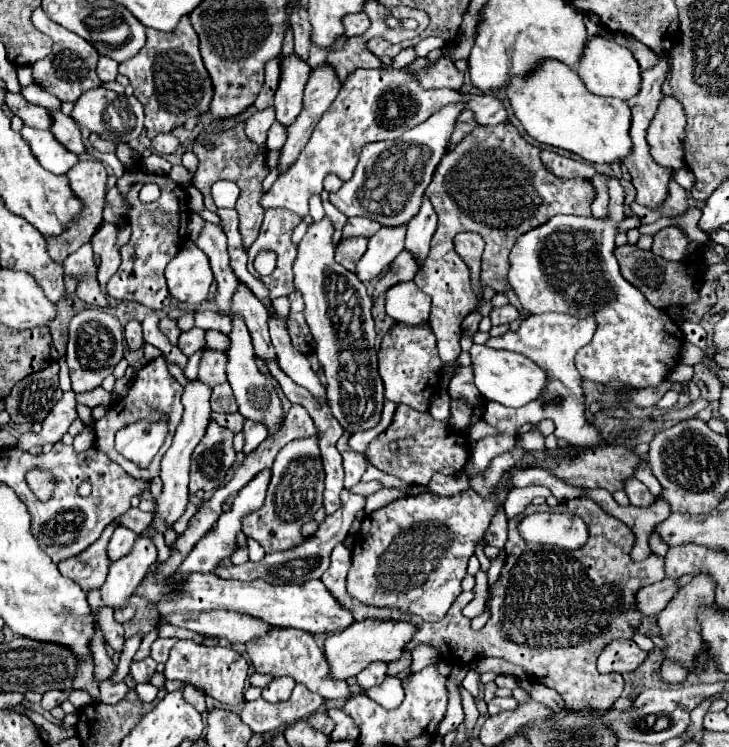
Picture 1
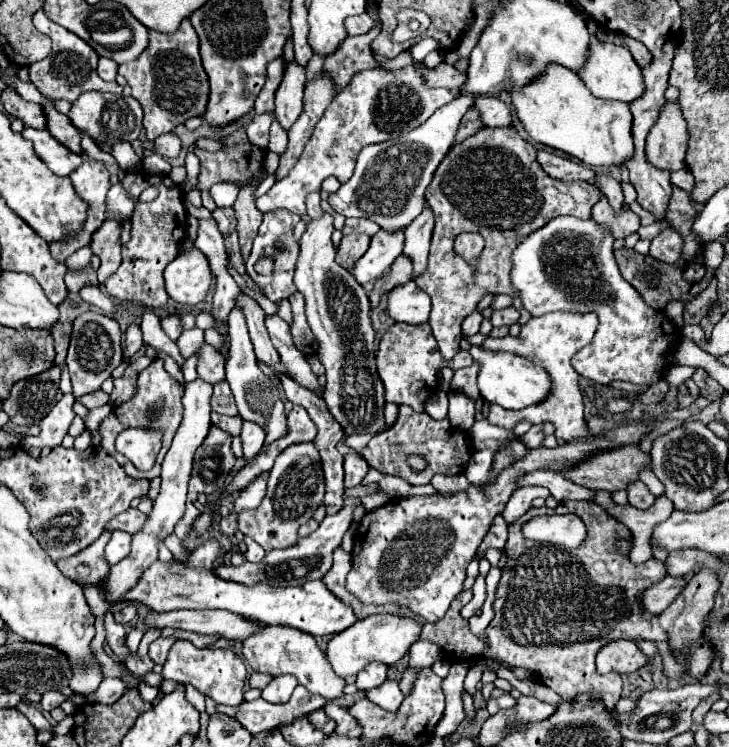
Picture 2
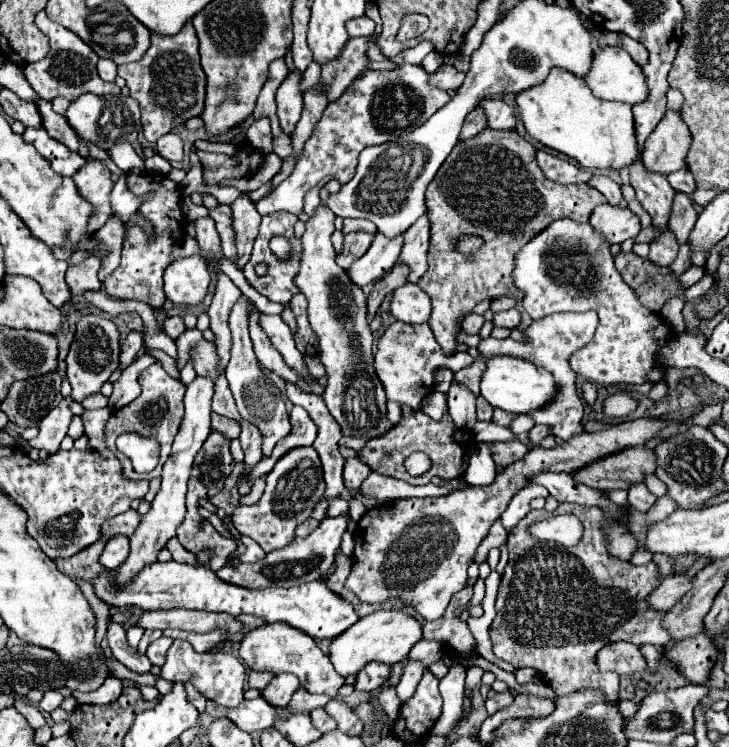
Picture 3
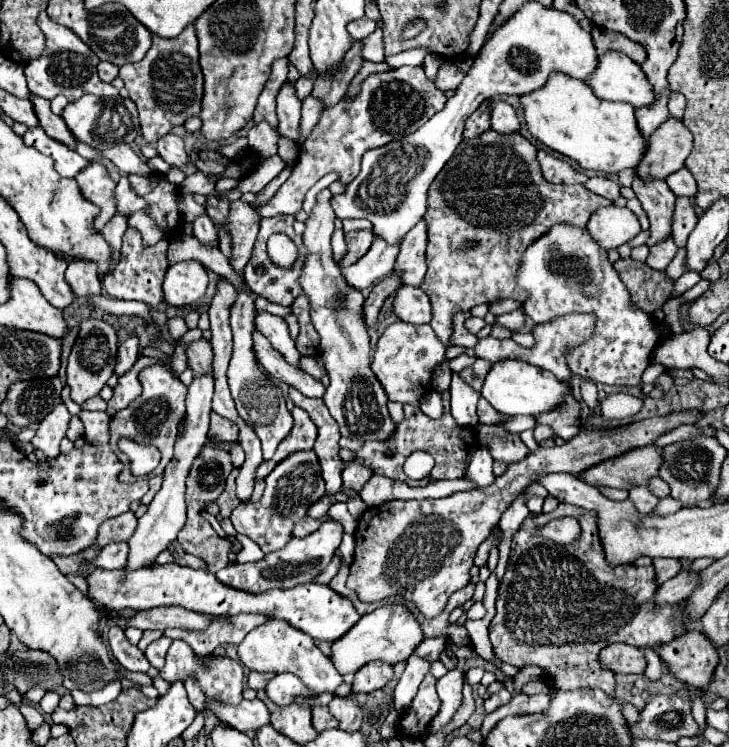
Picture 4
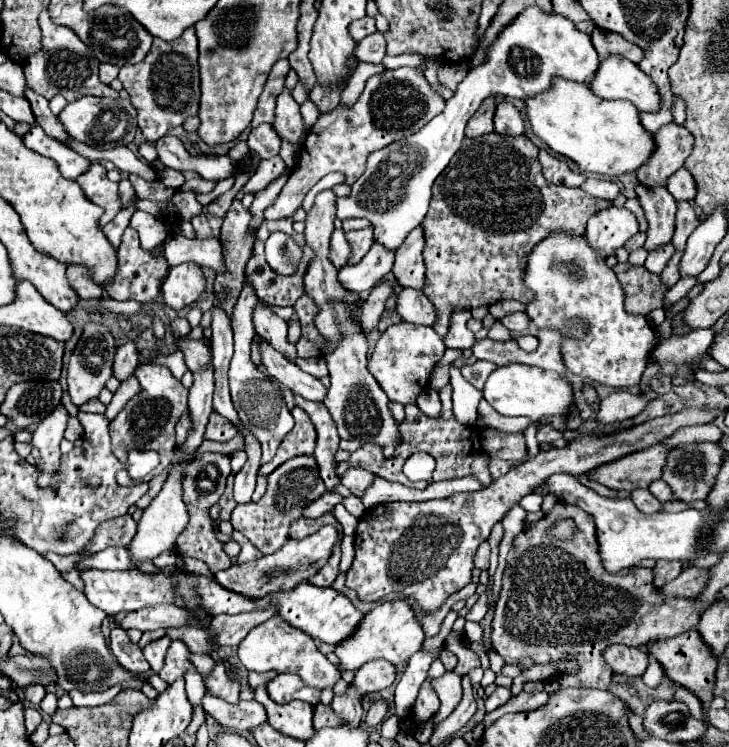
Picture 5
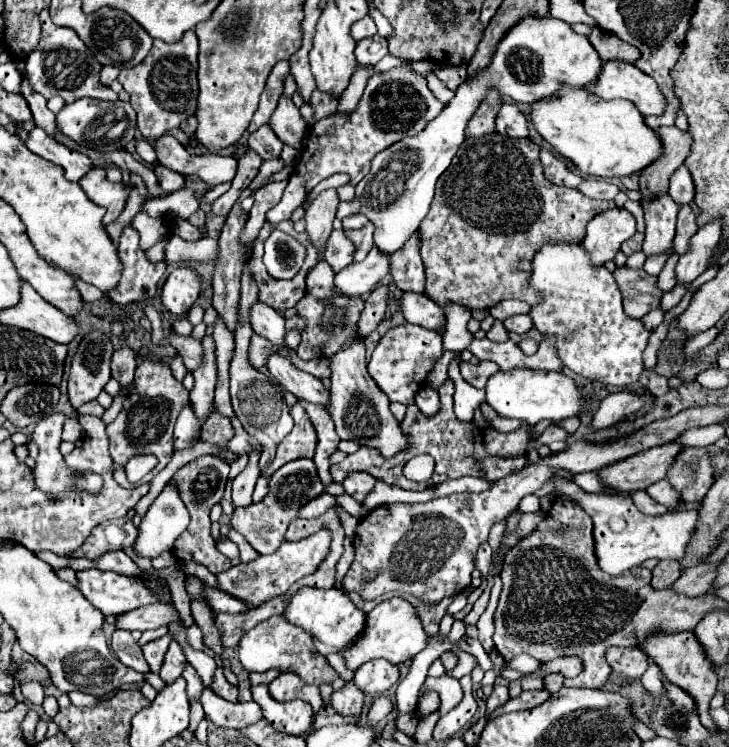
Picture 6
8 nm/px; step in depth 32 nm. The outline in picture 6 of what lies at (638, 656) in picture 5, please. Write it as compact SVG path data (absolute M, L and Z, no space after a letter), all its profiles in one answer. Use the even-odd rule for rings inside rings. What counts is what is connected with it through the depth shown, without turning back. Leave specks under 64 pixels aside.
M610 648L606 660L620 676L640 678L648 668L648 656L640 648Z

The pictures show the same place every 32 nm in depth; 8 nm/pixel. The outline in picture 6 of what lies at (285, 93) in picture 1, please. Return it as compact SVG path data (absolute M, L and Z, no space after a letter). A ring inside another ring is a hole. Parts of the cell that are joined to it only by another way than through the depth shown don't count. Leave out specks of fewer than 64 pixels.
M284 94L280 96L276 112L270 118L270 128L276 132L276 136L284 144L290 144L298 150L304 148L306 138L308 138L308 126L304 122L304 118L300 116L298 106Z

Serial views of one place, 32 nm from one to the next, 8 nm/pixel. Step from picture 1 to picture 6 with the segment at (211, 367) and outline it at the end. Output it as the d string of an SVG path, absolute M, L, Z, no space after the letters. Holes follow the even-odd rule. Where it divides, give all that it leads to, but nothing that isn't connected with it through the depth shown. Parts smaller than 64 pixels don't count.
M172 334L170 336L170 344L178 350L178 354L182 354L184 364L186 364L186 368L190 372L194 372L202 364L204 348L202 348L200 340L194 340L190 336L176 336L176 334Z

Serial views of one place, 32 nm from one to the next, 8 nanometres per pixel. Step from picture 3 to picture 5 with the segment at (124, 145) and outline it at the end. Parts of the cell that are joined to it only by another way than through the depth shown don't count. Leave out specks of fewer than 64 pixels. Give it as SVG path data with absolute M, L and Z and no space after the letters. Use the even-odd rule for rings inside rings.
M71 139L67 143L70 148L74 148L74 151L78 154L82 154L84 158L88 158L90 162L96 162L96 160L110 160L114 162L114 166L124 172L124 174L136 174L136 176L142 176L144 180L154 180L156 178L156 172L144 162L140 160L128 146L120 144L116 148L110 148L110 150L96 150L92 146L86 146L82 142L76 142Z

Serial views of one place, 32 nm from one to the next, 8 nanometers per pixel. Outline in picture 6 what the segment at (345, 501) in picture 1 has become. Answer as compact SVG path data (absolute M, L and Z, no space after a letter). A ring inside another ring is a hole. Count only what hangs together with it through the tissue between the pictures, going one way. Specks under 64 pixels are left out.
M322 528L320 532L316 532L304 540L298 540L298 542L284 542L270 556L258 556L256 560L252 560L248 564L238 564L238 566L232 566L230 570L216 574L218 586L224 588L226 592L246 600L252 606L262 604L266 600L272 600L274 596L286 594L288 588L298 578L306 578L306 576L314 574L320 568L320 564L324 562L324 558L328 556L330 542L332 542L332 532L328 532L328 528Z

